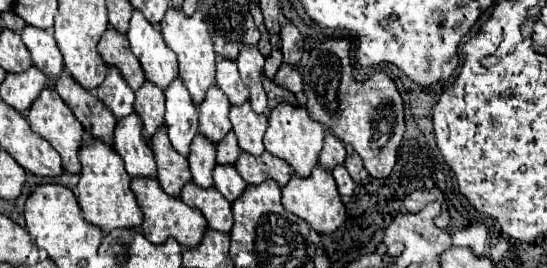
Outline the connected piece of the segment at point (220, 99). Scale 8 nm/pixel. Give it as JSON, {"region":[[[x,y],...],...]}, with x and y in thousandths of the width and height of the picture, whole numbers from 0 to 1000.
{"region":[[[388,321],[377,351],[377,373],[362,396],[366,418],[366,500],[380,515],[388,537],[399,537],[420,485],[424,463],[417,448],[420,381],[413,373],[413,351]]]}

